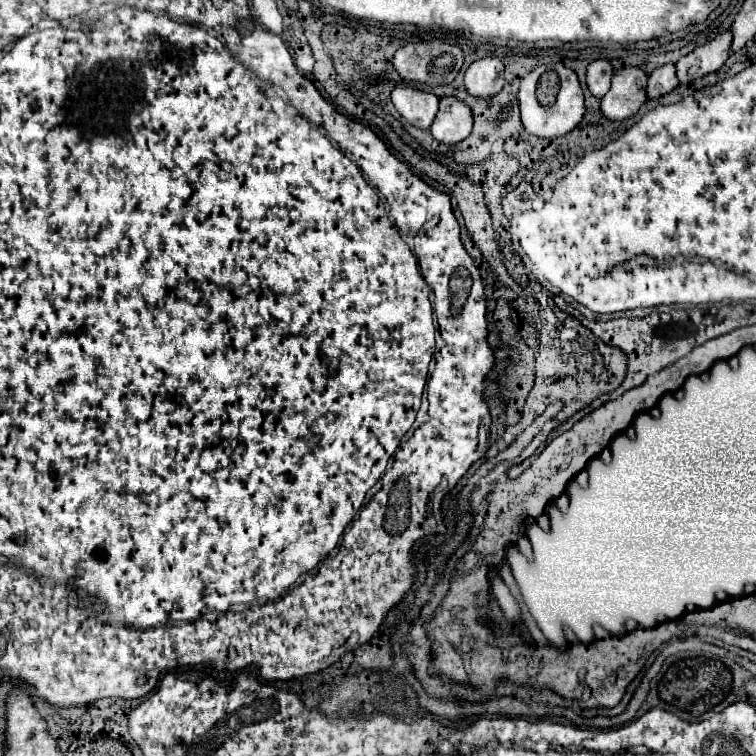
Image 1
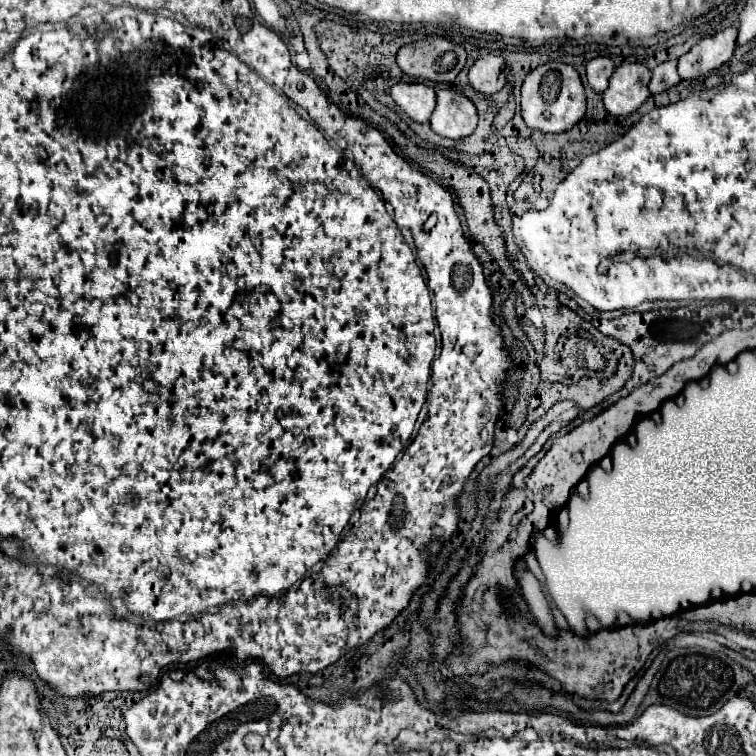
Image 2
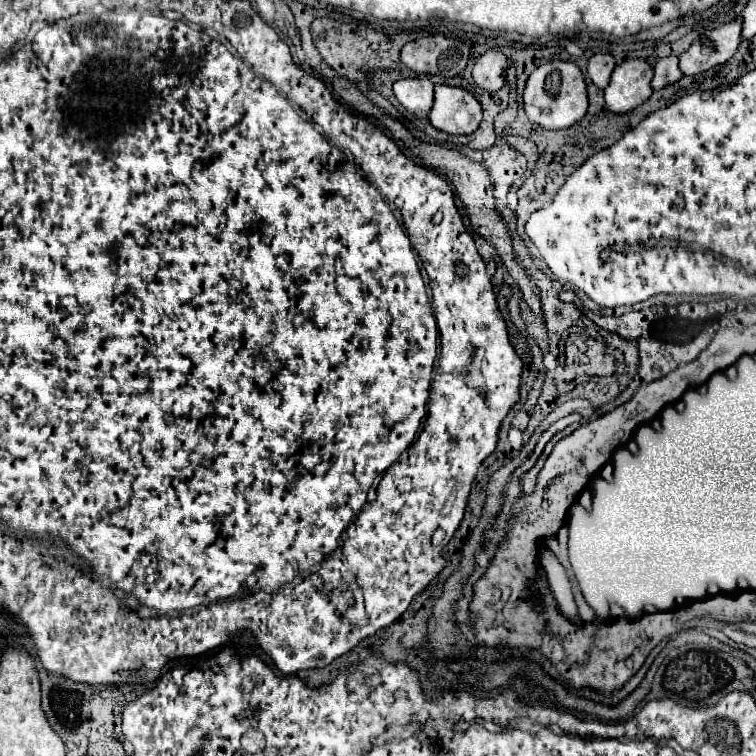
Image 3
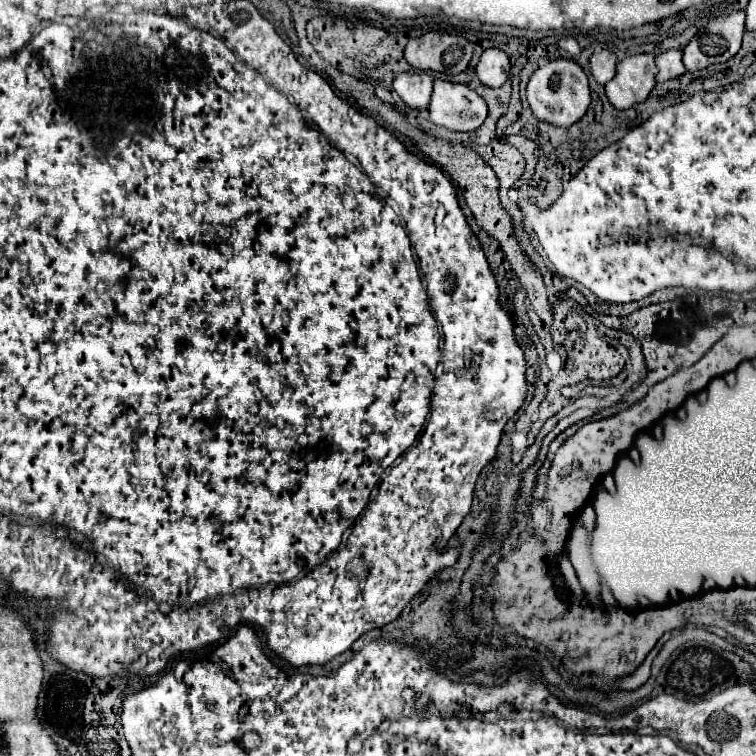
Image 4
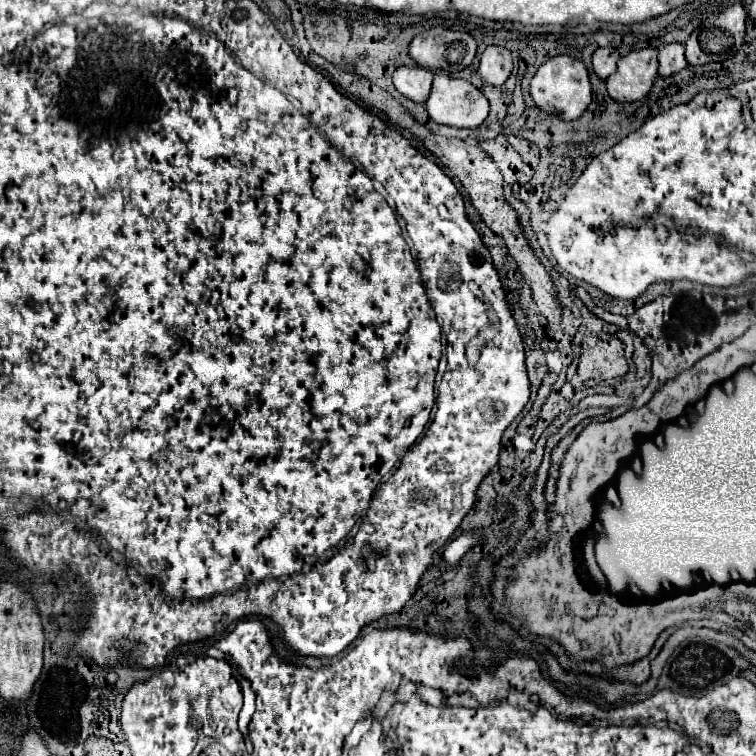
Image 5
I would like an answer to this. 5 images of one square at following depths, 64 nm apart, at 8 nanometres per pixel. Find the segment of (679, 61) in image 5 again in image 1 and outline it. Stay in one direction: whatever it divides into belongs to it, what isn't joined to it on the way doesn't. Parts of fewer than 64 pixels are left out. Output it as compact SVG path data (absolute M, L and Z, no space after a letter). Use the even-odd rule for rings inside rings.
M666 64L666 66L656 68L656 70L650 74L646 94L648 94L648 98L660 98L660 96L672 92L676 86L678 86L676 68L674 68L674 64Z

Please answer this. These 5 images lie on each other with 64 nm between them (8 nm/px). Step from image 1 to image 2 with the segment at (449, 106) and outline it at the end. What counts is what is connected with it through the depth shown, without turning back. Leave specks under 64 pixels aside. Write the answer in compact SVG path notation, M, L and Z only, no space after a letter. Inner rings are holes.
M438 90L436 96L438 104L430 118L432 130L438 136L450 140L460 140L470 136L478 122L474 104L466 96L450 90Z

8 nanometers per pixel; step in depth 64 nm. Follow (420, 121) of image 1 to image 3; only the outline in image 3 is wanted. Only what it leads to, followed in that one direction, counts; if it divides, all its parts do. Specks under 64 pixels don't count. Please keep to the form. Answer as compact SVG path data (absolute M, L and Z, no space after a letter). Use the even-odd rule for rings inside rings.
M408 78L394 84L396 100L414 116L426 116L434 102L434 84L428 78Z

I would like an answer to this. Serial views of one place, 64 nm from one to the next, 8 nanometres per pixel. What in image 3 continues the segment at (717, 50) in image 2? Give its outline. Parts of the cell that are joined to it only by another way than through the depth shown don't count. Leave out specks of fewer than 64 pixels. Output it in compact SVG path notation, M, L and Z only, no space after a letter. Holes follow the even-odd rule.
M740 20L712 30L706 38L696 40L682 56L680 70L684 76L696 76L712 66L728 62L740 44Z

